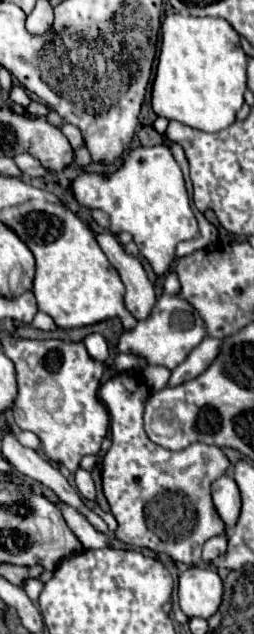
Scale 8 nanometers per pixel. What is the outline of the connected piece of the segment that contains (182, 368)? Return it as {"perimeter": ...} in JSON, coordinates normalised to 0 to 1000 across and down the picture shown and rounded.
{"perimeter":[[[811,530],[787,546],[772,546],[748,562],[732,565],[732,571],[701,574],[685,584],[677,584],[677,596],[669,596],[669,609],[701,609],[701,606],[724,606],[732,599],[756,599],[772,593],[787,593],[835,571],[843,571],[843,562],[858,562],[858,549],[874,546],[874,536],[843,536],[835,530]]]}

